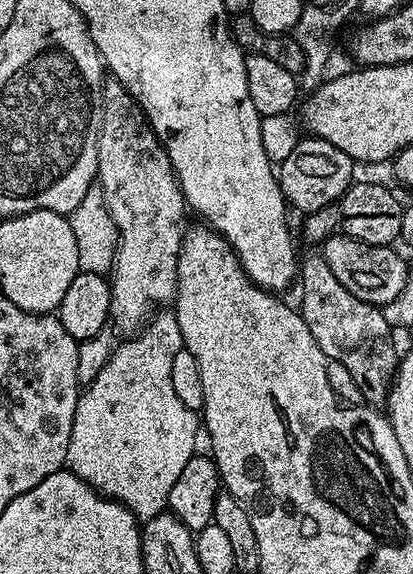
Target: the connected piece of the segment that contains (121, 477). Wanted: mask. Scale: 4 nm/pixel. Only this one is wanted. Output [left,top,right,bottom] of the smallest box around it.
[65,310,199,522]

